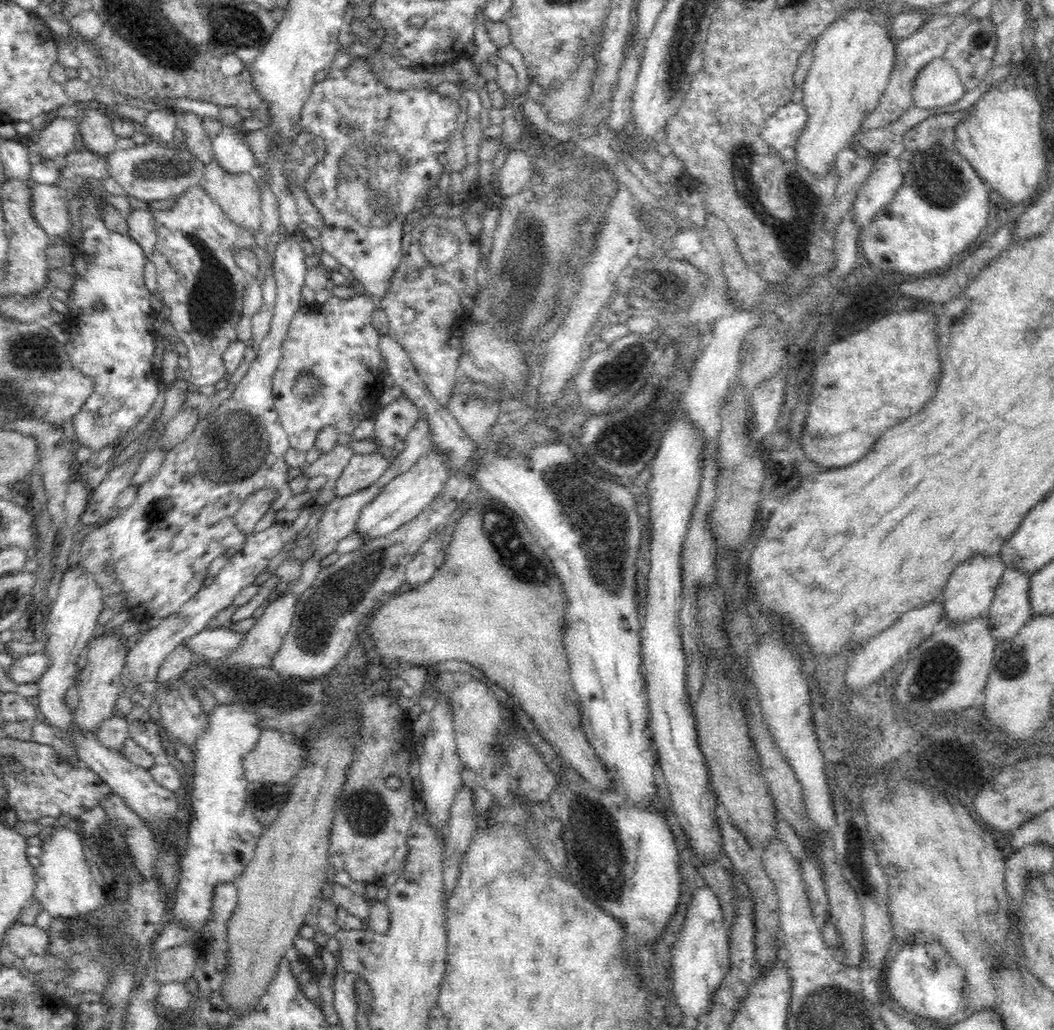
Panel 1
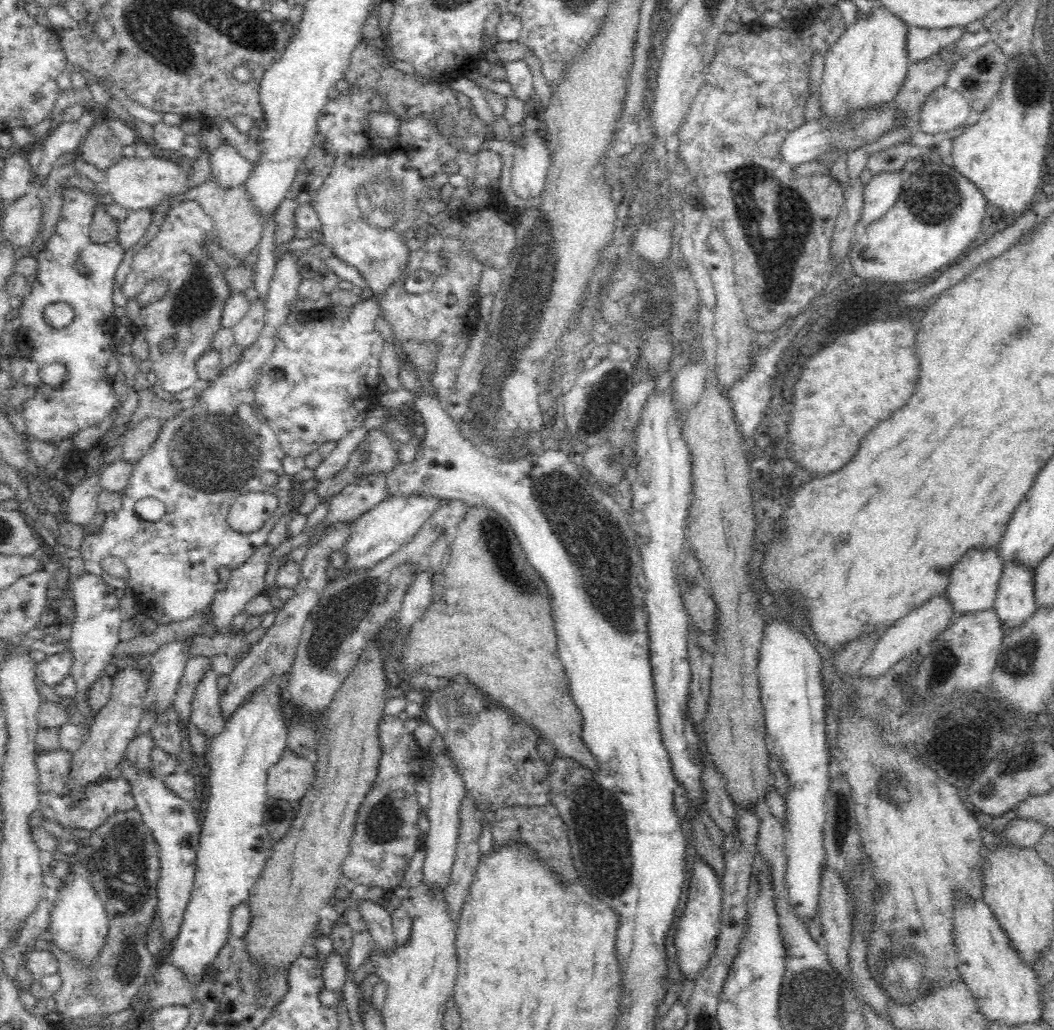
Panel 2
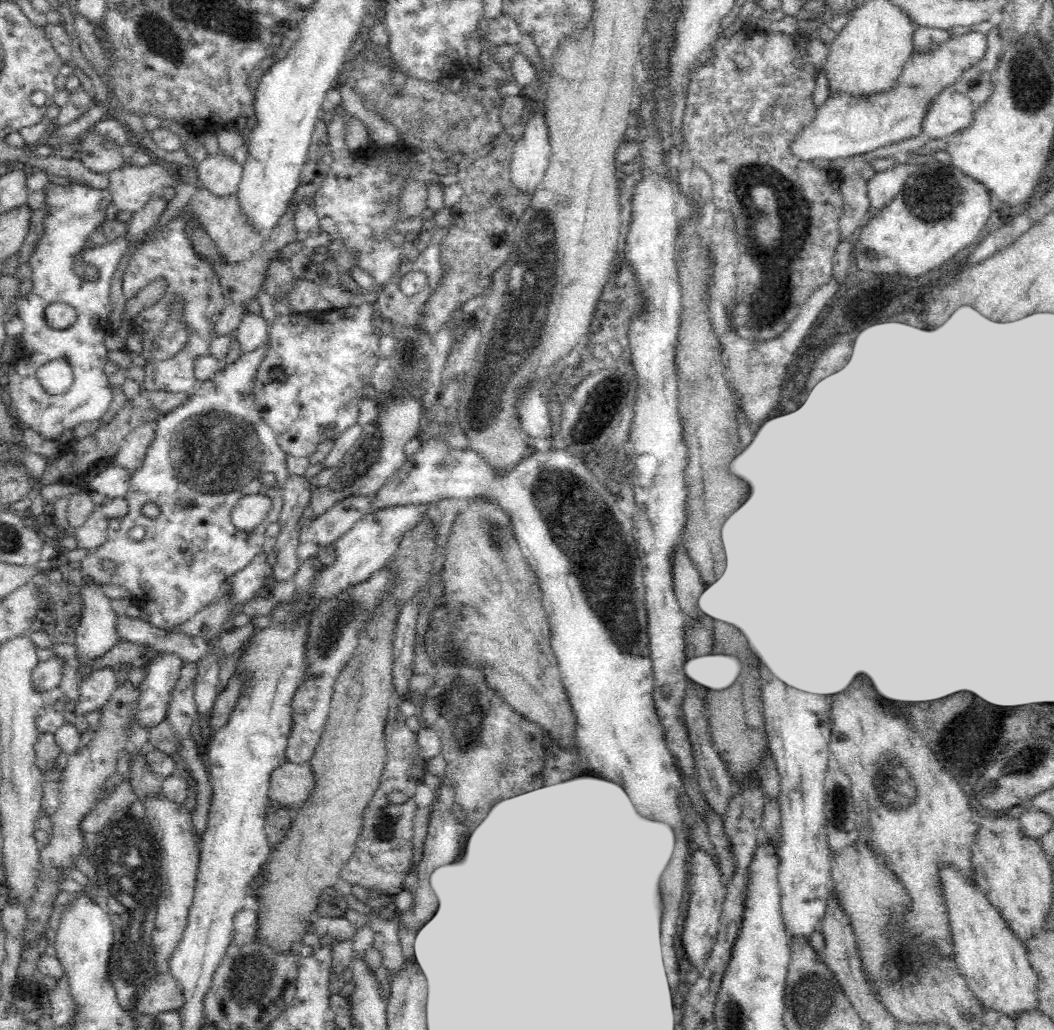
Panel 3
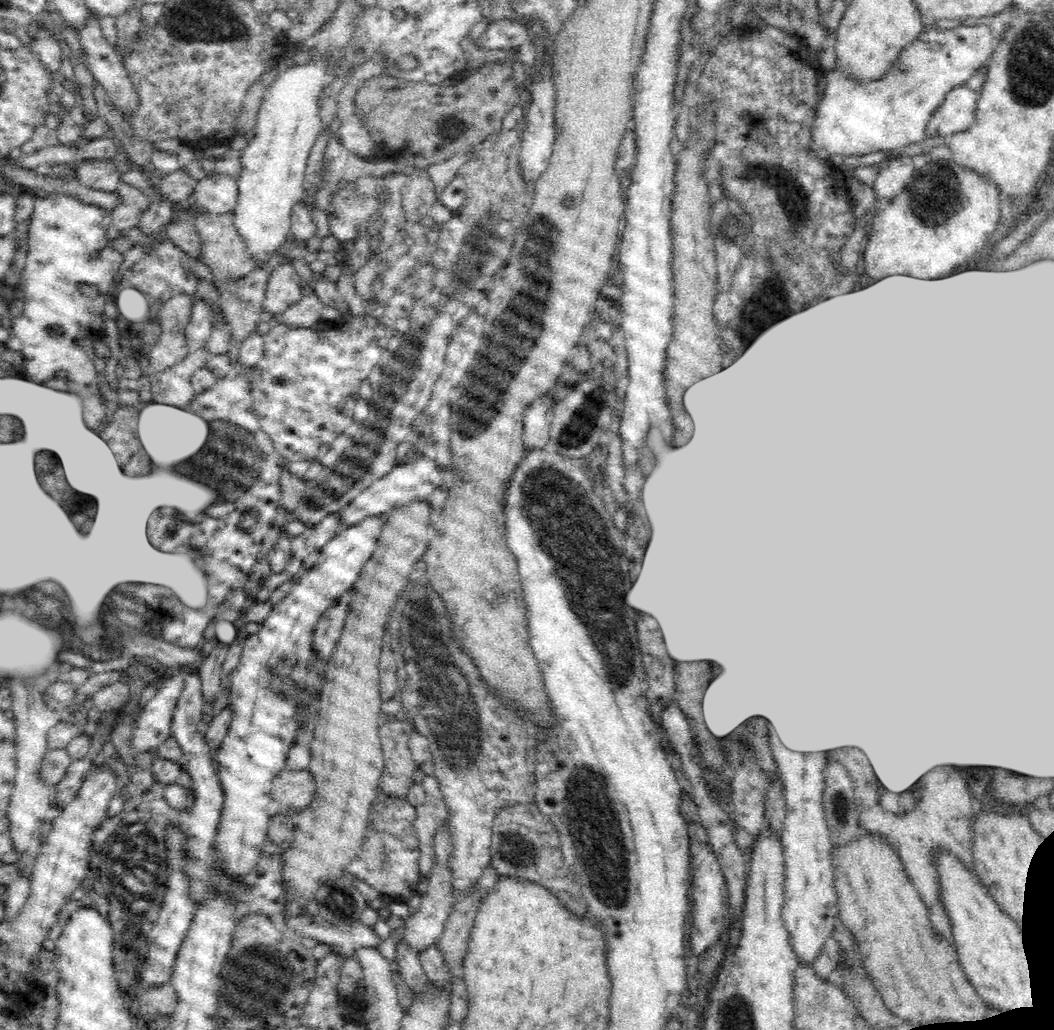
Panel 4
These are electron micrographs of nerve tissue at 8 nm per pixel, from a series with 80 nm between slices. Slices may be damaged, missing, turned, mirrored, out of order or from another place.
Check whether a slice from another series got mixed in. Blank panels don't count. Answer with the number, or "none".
none

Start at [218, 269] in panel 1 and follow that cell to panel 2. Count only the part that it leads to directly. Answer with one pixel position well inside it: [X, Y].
[196, 293]

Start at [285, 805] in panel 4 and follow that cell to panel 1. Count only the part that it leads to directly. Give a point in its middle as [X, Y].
[276, 761]

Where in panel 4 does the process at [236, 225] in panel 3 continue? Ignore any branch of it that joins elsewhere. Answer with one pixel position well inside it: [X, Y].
[222, 250]

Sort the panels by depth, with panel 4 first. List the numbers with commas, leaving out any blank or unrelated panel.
4, 3, 2, 1

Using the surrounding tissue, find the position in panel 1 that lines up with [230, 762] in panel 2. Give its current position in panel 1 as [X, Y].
[209, 754]

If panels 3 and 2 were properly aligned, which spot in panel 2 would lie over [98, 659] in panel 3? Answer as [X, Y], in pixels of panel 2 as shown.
[98, 659]

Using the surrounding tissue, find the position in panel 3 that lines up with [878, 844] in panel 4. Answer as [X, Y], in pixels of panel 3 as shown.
[873, 837]

